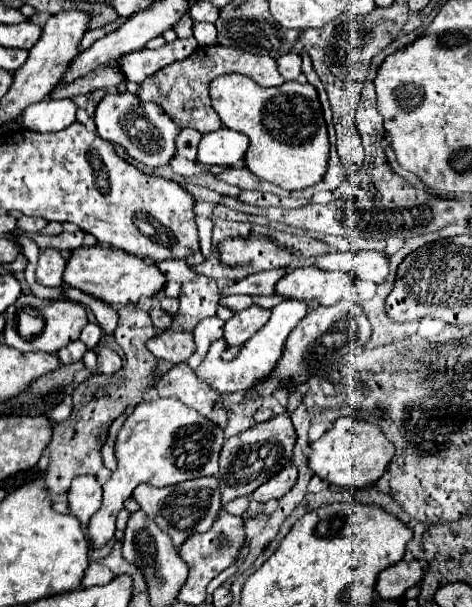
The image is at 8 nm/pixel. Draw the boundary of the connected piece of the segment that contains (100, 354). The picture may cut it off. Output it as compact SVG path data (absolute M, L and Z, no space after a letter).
M100 343L100 345L94 347L94 353L98 357L98 367L100 367L100 371L104 375L112 375L112 373L116 373L122 367L120 355L116 351L112 351L110 347L106 347L106 345Z

